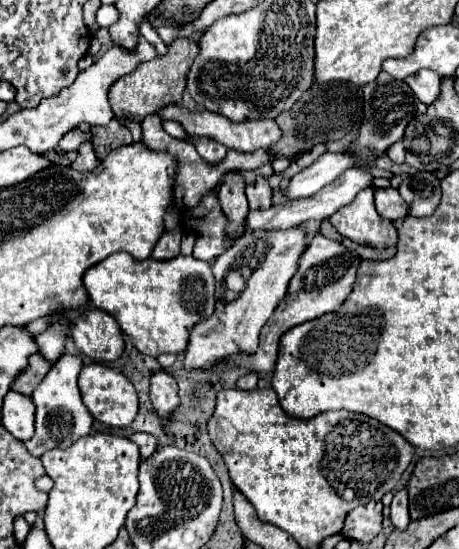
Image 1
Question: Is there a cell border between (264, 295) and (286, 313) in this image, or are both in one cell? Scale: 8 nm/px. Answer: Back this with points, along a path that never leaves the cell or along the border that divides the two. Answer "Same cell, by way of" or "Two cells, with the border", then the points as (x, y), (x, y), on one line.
Two cells, with the border (247, 352), (255, 353), (255, 350), (258, 348), (261, 330), (275, 313), (280, 301), (284, 300), (289, 282), (298, 272), (302, 256)

